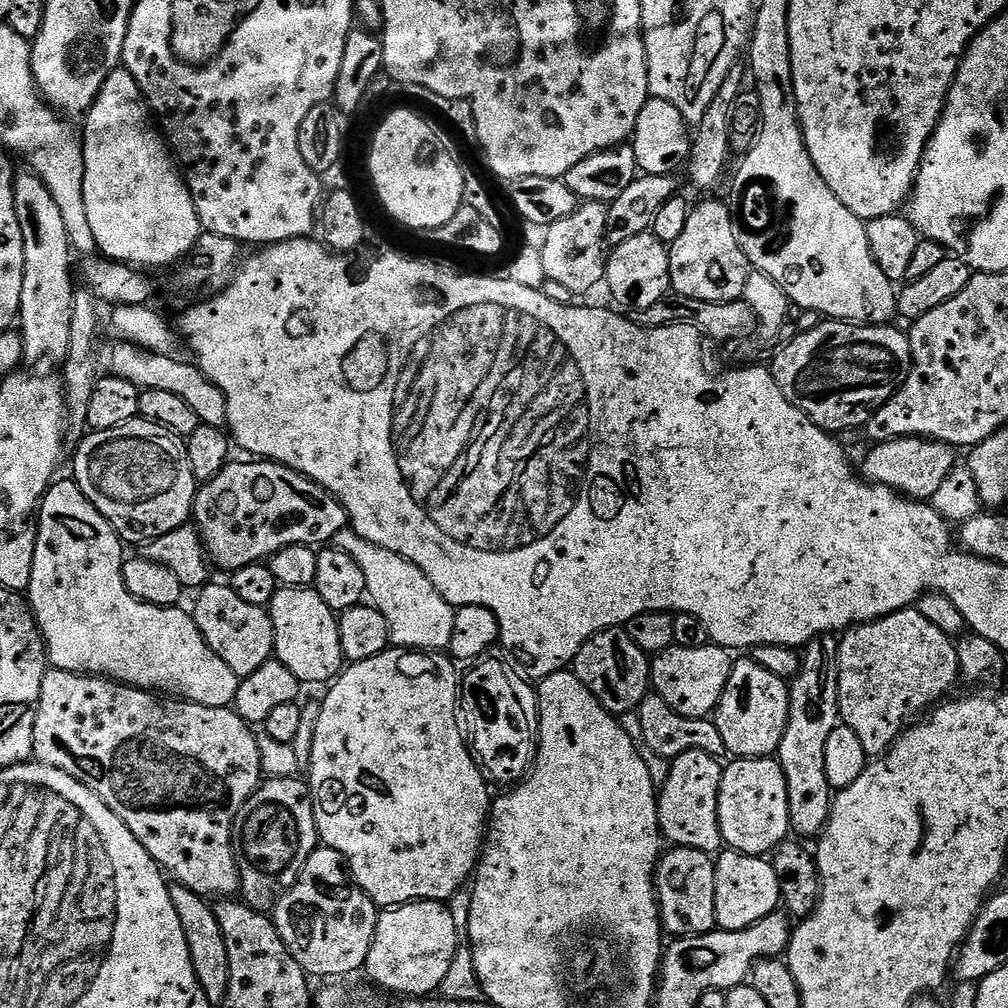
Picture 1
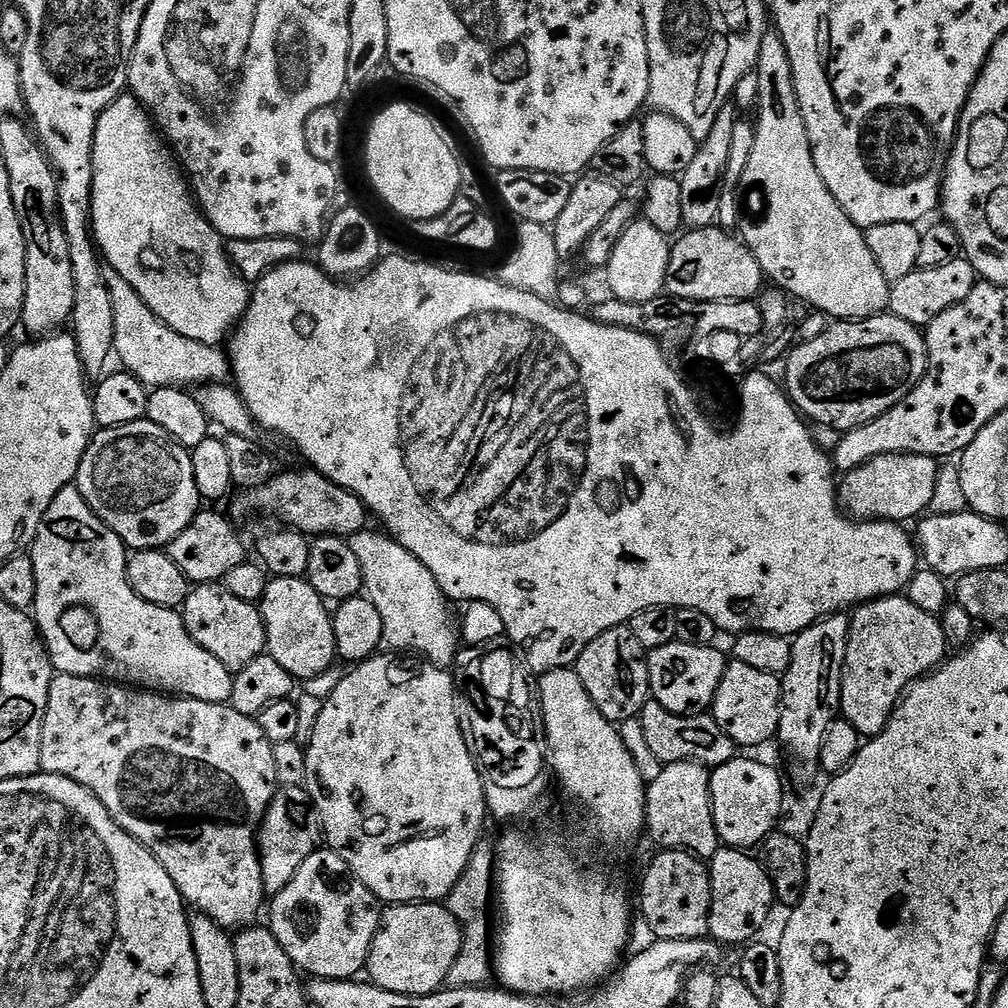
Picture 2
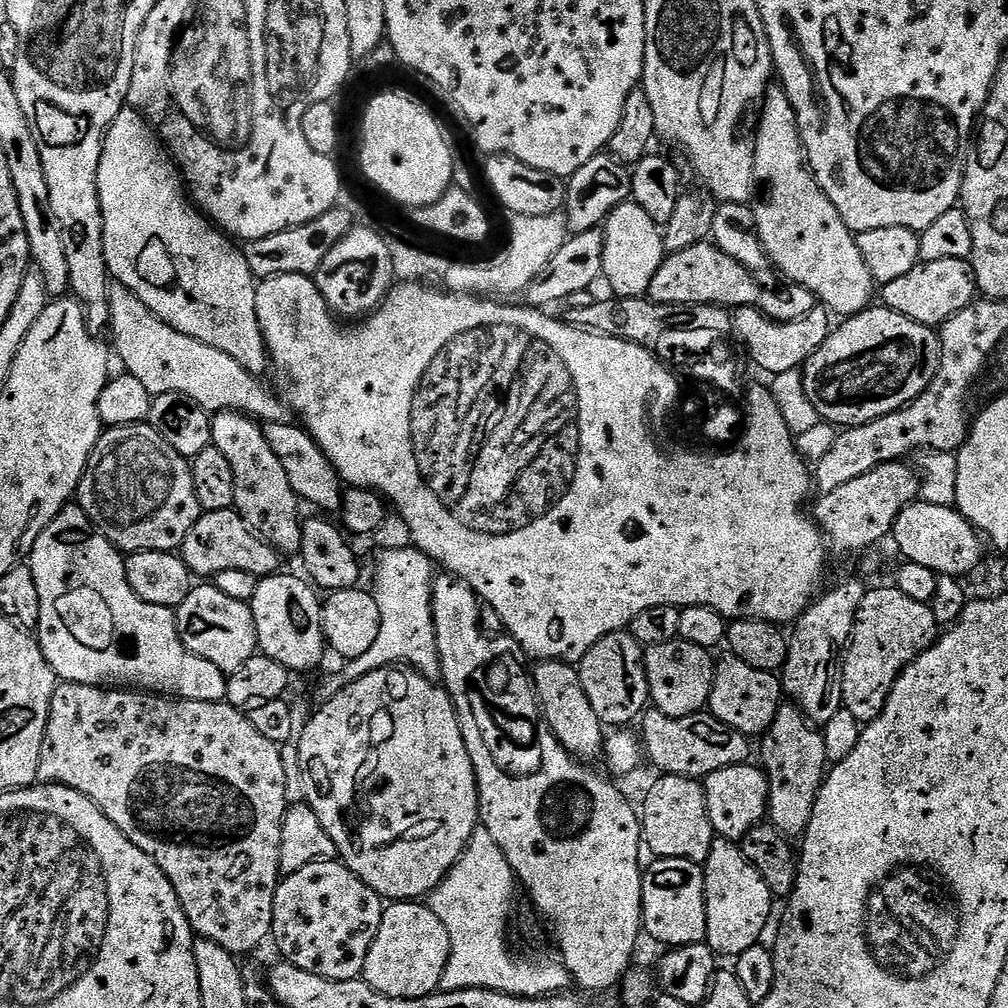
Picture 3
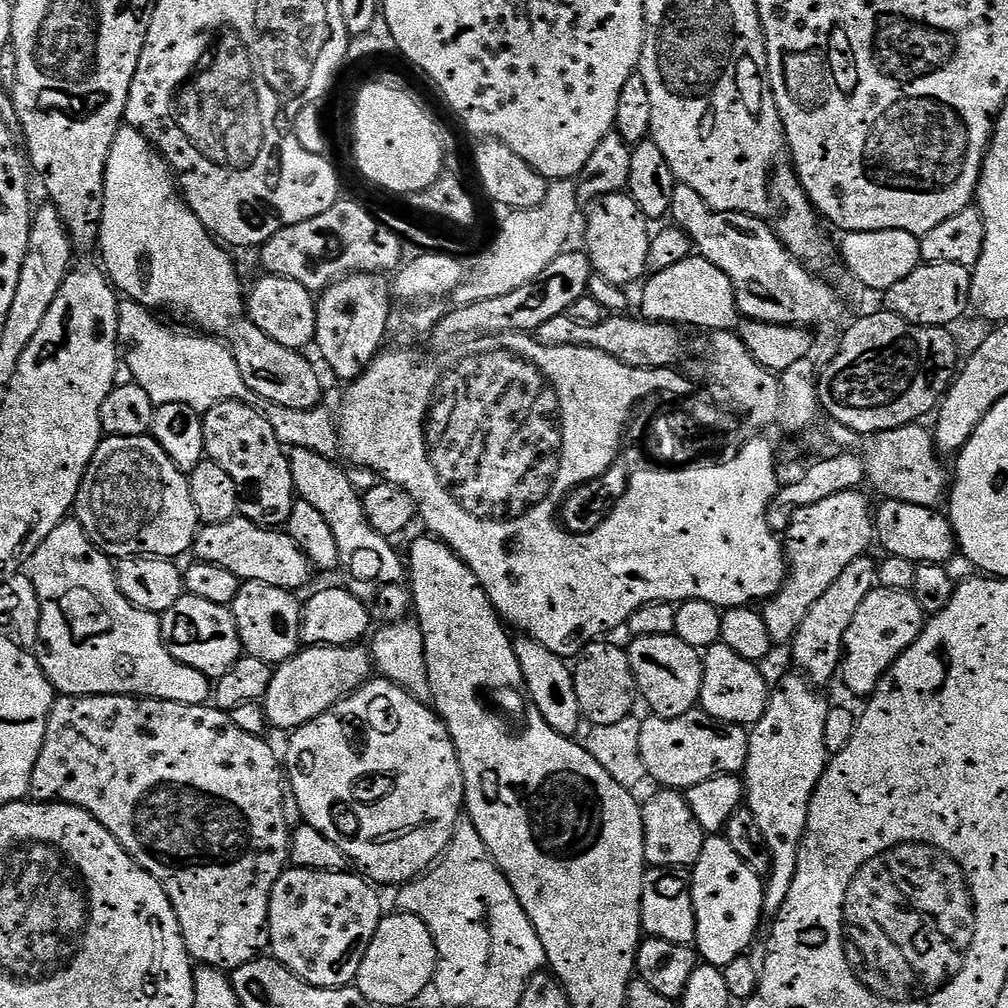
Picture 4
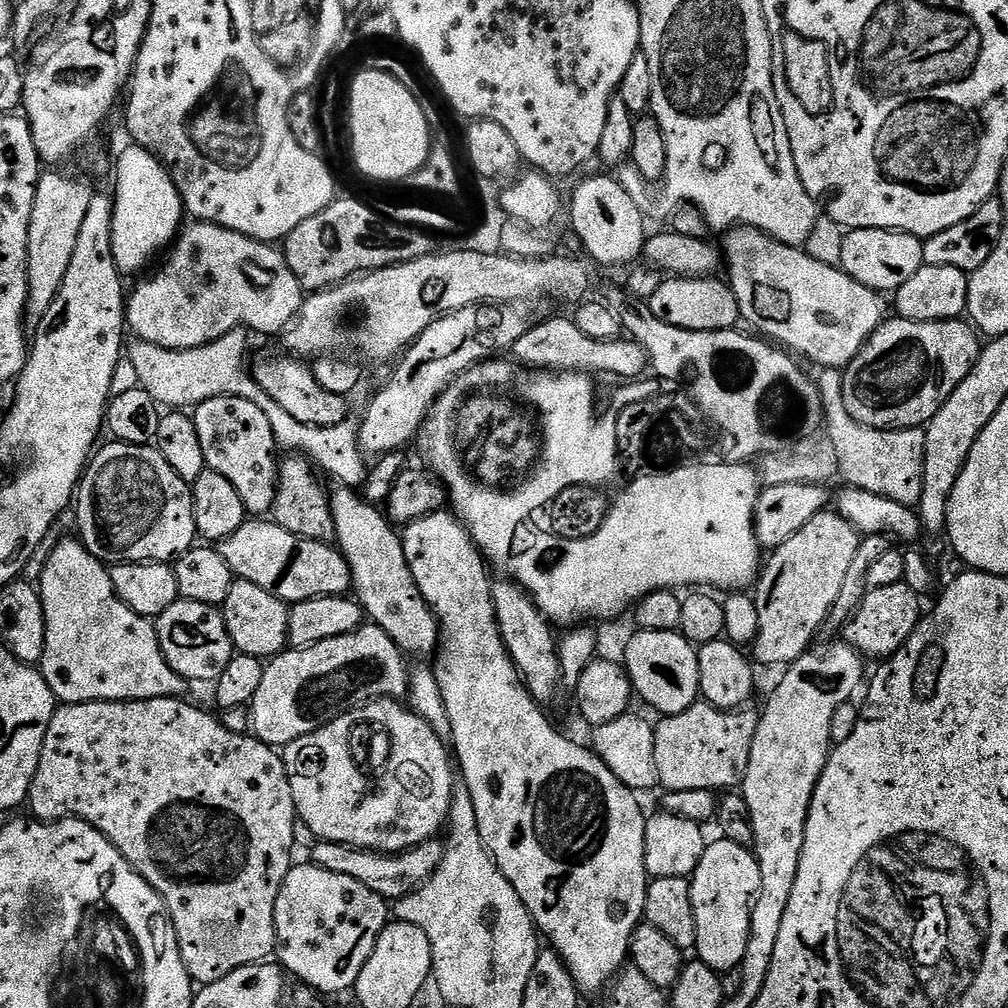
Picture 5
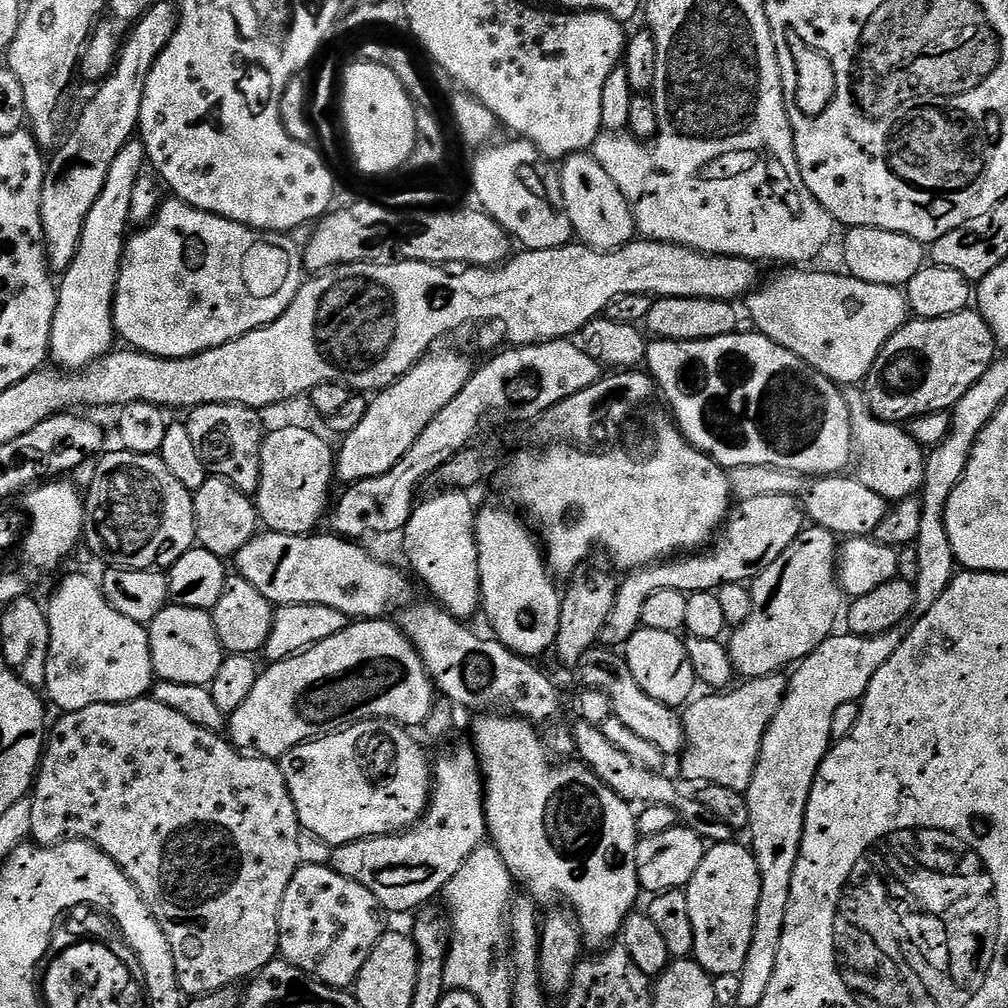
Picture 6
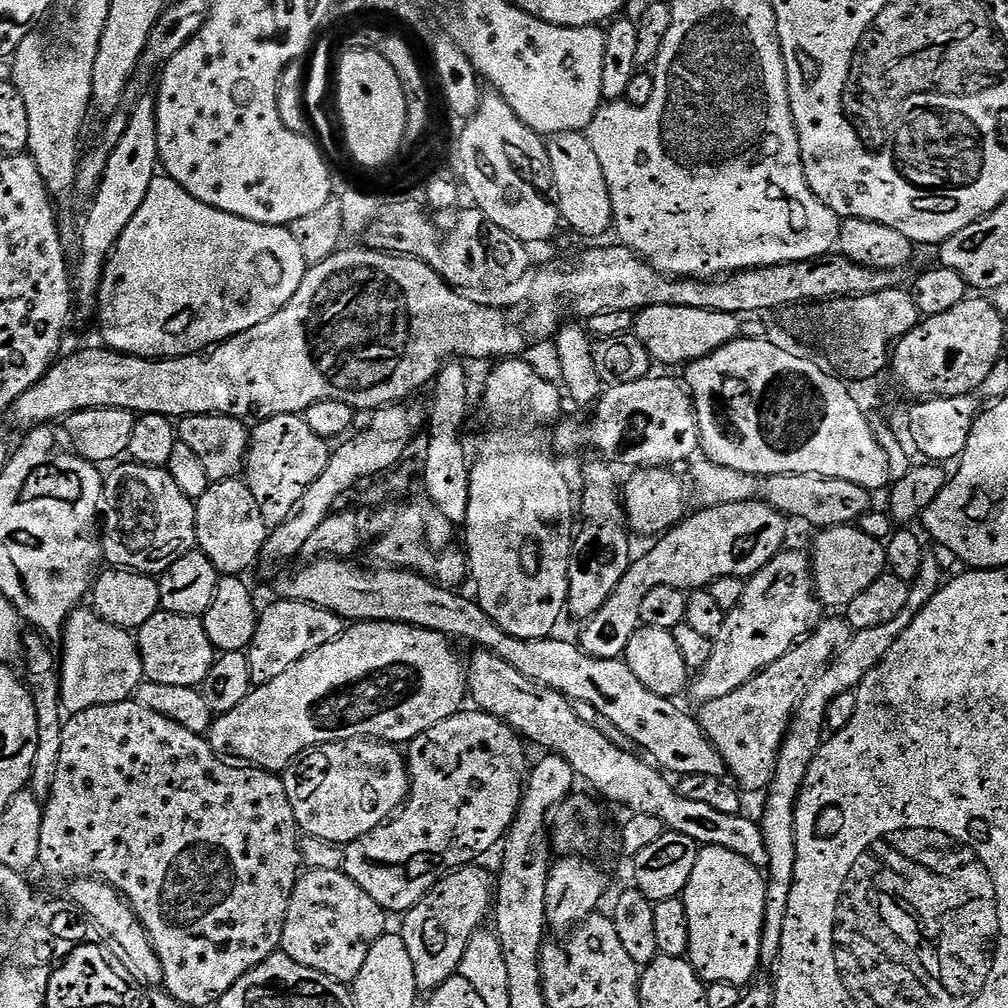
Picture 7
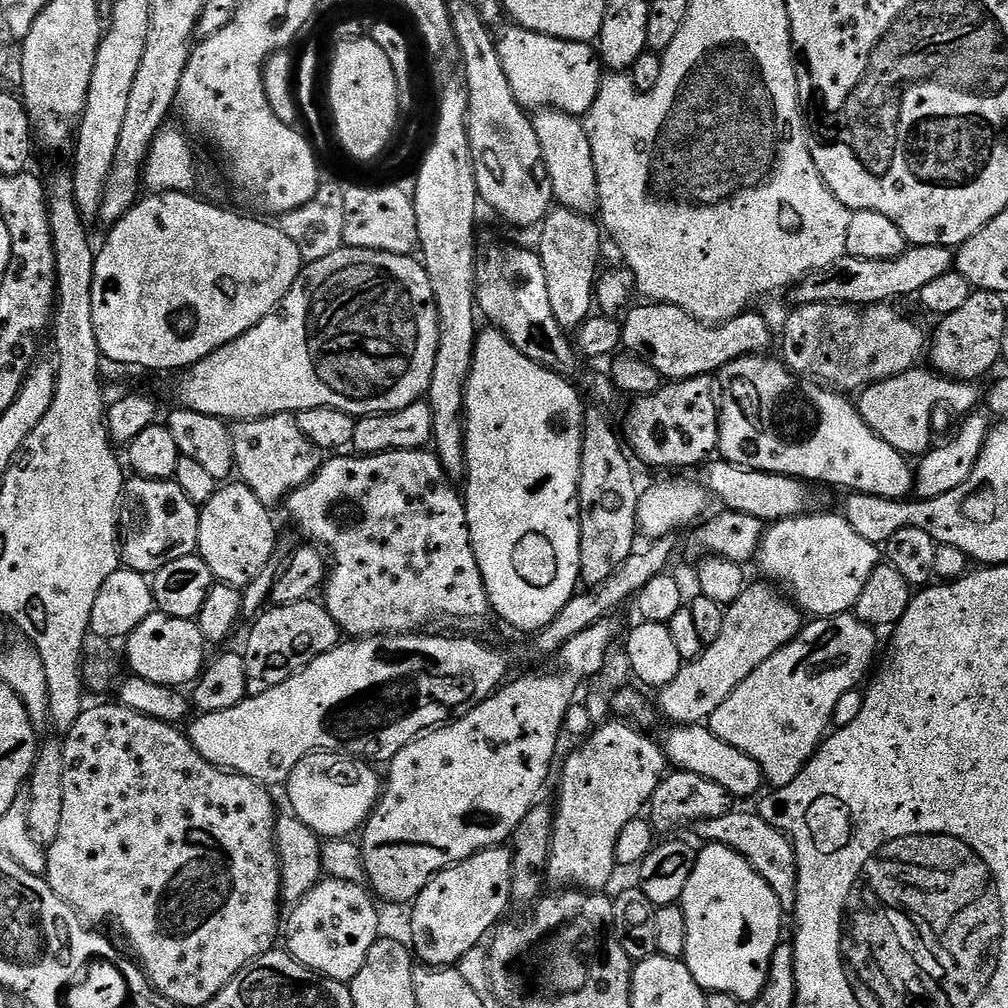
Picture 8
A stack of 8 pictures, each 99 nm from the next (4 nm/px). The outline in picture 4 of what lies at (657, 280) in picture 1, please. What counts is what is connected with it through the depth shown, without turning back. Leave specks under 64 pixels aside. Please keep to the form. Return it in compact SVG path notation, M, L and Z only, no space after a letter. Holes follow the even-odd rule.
M624 192L603 196L591 205L589 212L592 213L588 216L586 251L592 260L595 275L606 278L609 284L621 286L629 286L636 279L639 281L648 272L648 255L652 241L650 231L648 232L648 217L642 214L642 210L638 210L632 197Z

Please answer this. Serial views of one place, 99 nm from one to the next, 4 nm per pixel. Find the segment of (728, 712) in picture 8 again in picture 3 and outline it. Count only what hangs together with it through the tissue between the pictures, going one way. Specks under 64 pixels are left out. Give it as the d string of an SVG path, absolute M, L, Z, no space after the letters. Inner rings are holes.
M648 710L643 713L643 720L642 752L647 762L649 760L657 768L657 773L703 778L723 768L745 763L749 759L749 737L718 722L711 714L674 718L655 710Z

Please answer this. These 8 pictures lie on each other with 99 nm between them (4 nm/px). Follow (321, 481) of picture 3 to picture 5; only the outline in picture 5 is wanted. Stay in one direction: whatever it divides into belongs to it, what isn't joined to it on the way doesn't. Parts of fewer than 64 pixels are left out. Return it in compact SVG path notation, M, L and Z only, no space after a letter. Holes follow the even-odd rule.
M336 486L333 489L330 492L330 499L336 527L335 543L350 566L354 596L363 608L365 617L380 627L398 645L401 652L409 657L428 655L431 657L440 643L440 625L437 624L436 616L430 610L430 606L422 598L414 582L414 574L410 574L401 533L393 527L387 515L377 505L368 503L357 489L343 486Z

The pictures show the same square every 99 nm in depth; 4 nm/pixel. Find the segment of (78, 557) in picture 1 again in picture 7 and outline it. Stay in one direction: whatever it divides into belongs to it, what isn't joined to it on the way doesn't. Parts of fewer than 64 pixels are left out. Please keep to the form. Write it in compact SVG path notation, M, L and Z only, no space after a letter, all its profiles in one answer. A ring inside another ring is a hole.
M81 606L73 612L68 619L68 625L64 628L63 644L64 656L62 652L62 659L59 661L60 707L64 709L65 713L71 714L86 710L90 706L131 700L135 697L137 688L146 679L137 637L129 629L119 628L106 622L91 607Z

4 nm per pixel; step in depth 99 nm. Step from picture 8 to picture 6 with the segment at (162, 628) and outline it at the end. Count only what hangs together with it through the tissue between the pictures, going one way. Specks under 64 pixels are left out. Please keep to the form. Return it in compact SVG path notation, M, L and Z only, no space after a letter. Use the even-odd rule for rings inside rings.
M169 603L147 625L147 629L152 671L160 680L211 685L214 674L218 674L218 666L222 666L226 655L218 638L218 630L214 630L211 612L190 610L186 606Z

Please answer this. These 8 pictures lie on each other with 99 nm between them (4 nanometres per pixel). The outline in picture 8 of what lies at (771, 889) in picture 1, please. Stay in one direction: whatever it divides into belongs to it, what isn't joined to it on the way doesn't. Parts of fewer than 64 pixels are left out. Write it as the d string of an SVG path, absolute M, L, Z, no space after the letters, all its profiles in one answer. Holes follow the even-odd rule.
M704 844L697 851L694 870L690 870L690 878L686 878L686 890L682 890L678 903L680 909L686 914L686 950L682 959L686 967L690 970L690 974L694 974L694 982L698 982L698 986L704 989L705 993L721 992L722 994L730 994L742 1002L756 1000L758 994L762 994L762 990L768 987L768 975L770 974L772 955L777 946L782 942L780 927L783 926L783 918L785 919L785 917L782 915L780 900L774 894L774 890L770 890L770 886L766 886L764 879L752 869L750 862L746 862L746 858L742 858L734 850L730 850L721 844Z

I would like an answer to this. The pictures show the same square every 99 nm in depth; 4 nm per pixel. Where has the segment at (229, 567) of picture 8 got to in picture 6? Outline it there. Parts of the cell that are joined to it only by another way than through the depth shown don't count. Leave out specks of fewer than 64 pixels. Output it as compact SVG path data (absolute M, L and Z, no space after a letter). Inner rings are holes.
M209 475L202 486L195 489L194 522L196 523L196 544L210 550L210 554L221 558L235 558L258 535L258 517L253 497L246 492L239 492L229 480L220 476Z

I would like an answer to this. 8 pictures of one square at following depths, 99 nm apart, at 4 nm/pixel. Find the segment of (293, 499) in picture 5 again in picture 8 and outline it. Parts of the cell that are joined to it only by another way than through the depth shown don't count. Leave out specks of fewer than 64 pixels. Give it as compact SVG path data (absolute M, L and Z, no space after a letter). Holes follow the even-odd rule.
M295 415L242 420L233 423L230 431L236 459L235 471L238 476L240 472L239 479L250 486L254 494L258 494L258 502L265 504L269 510L275 509L275 504L283 505L292 492L310 482L321 466L322 449L314 446L314 442L298 430Z

